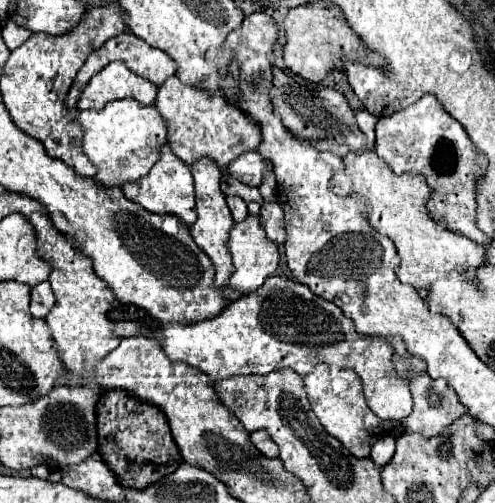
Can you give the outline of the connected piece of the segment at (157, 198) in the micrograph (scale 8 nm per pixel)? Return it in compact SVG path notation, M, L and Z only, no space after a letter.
M168 144L160 146L160 158L152 166L152 170L146 176L142 176L138 182L128 182L126 186L122 186L122 192L128 200L140 204L148 212L180 216L186 226L192 226L198 218L196 206L194 206L194 188L192 188L190 168L168 148Z

